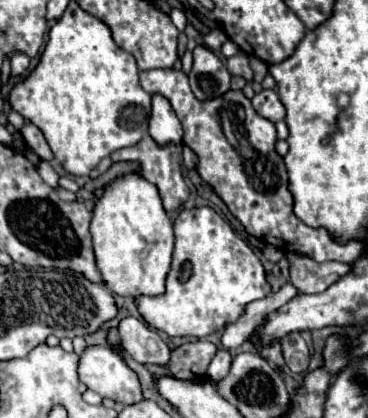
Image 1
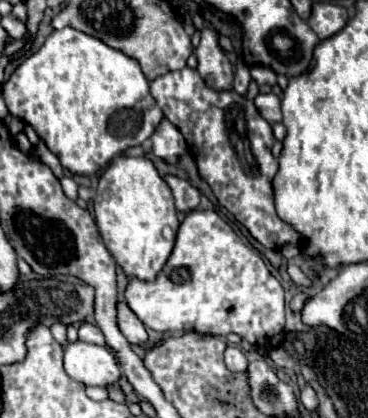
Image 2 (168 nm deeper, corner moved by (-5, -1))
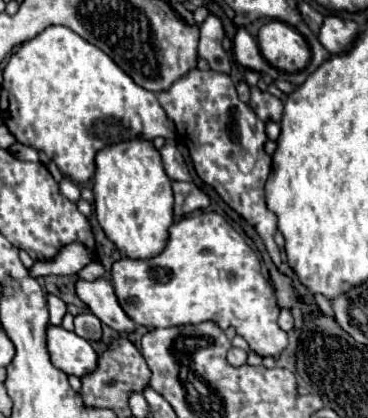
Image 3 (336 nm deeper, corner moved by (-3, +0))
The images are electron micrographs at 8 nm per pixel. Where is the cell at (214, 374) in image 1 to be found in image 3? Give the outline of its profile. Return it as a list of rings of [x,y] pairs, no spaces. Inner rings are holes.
[[[231,347],[229,353],[227,353],[227,363],[233,365],[233,367],[241,367],[241,365],[245,365],[245,359],[247,359],[247,353],[245,353],[243,349],[235,349],[235,347]]]

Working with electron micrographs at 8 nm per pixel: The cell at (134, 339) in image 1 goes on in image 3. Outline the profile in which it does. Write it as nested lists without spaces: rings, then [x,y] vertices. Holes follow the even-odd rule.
[[[97,279],[97,281],[77,281],[77,295],[79,299],[91,309],[93,315],[101,319],[101,323],[109,325],[117,333],[133,333],[137,327],[129,319],[129,315],[121,309],[115,289],[111,281]]]

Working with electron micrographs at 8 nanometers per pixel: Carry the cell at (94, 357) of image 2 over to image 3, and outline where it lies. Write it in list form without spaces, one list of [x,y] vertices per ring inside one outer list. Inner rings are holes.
[[[47,327],[47,349],[51,363],[67,375],[85,377],[99,367],[99,355],[93,345],[63,327]]]

